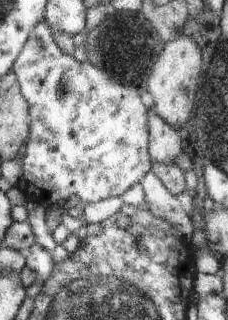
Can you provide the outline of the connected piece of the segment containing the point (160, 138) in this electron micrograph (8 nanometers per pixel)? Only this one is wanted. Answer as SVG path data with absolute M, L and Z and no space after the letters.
M147 109L149 125L148 151L152 162L176 164L183 143L176 129L170 127L153 109Z

